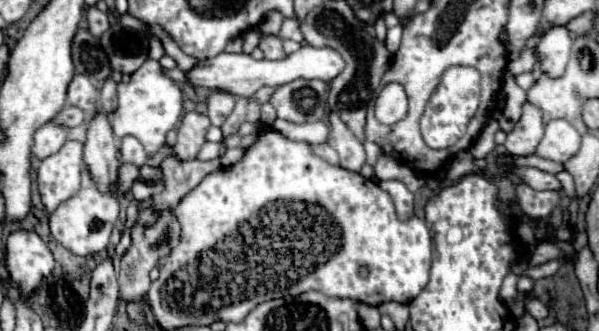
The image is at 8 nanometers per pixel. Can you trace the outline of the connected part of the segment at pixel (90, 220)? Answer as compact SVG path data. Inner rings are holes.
M123 165L119 169L119 183L117 183L117 191L111 193L111 195L105 195L97 189L95 181L91 179L89 171L83 169L83 183L81 183L81 191L77 195L73 195L71 199L63 201L55 213L51 213L49 217L49 225L51 225L51 233L53 237L65 247L69 249L71 253L75 255L93 255L93 253L99 253L107 247L109 243L109 237L111 237L111 231L113 231L113 225L117 221L117 215L119 215L119 201L121 201L121 195L125 191L131 189L131 185L135 183L139 175L139 169L135 165Z

